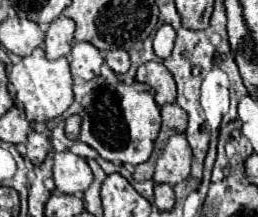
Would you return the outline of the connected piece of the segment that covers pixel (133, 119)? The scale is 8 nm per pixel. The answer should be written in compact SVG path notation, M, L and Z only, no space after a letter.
M115 83L101 87L93 101L81 113L83 125L79 139L93 147L103 159L111 163L139 165L151 157L153 141L161 127L161 113L153 99L151 87L145 83Z

